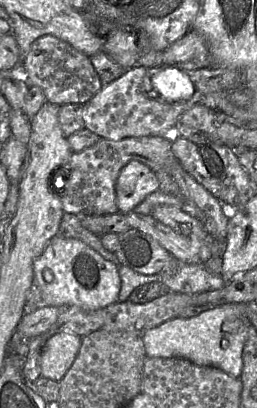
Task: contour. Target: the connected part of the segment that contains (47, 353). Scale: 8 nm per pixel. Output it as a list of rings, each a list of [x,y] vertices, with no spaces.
[[[69,332],[51,336],[44,344],[39,358],[41,377],[59,382],[73,364],[81,338]]]

